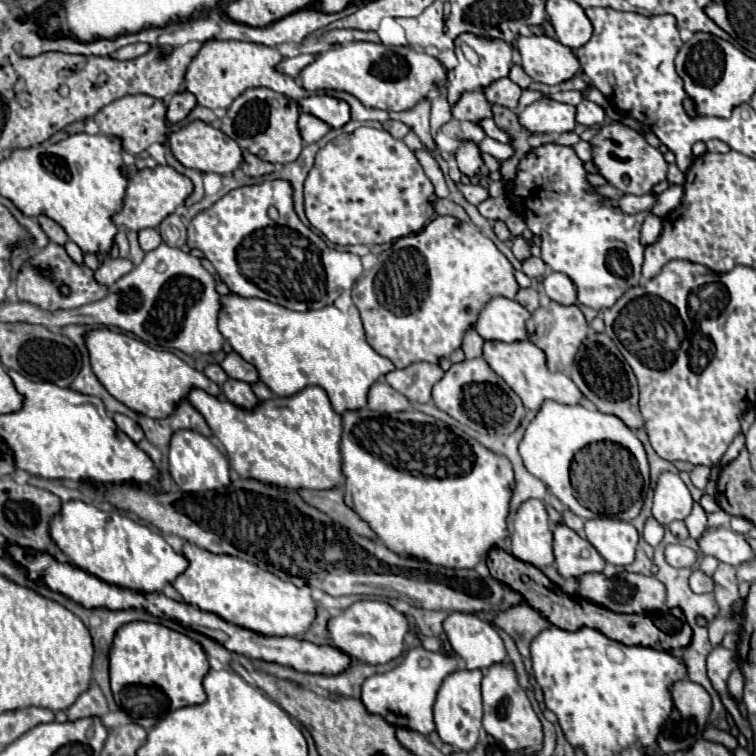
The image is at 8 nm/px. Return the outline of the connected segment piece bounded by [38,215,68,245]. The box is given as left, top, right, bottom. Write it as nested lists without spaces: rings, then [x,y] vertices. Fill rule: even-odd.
[[[40,215],[40,217],[38,217],[38,223],[40,223],[40,227],[44,229],[44,233],[48,235],[48,239],[50,239],[52,243],[56,243],[56,245],[64,245],[64,243],[68,241],[66,231],[64,231],[56,221],[52,221],[50,217]]]

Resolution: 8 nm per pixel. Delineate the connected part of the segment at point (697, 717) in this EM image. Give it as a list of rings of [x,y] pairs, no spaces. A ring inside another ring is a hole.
[[[688,679],[672,683],[670,693],[672,693],[674,709],[672,709],[672,715],[668,717],[664,729],[658,735],[658,747],[660,747],[660,751],[664,755],[678,753],[678,751],[682,751],[682,753],[690,751],[692,745],[702,739],[704,729],[706,729],[706,721],[708,721],[708,713],[712,709],[710,695],[704,691],[704,687],[700,687],[700,685],[696,685],[696,683],[688,681]]]

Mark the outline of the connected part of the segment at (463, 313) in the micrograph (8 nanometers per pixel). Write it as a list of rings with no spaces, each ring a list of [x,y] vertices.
[[[436,217],[418,235],[398,239],[388,251],[380,253],[376,265],[354,285],[352,301],[360,311],[370,347],[388,357],[398,369],[406,369],[418,361],[438,365],[442,359],[448,359],[462,347],[466,331],[474,327],[490,299],[514,299],[518,291],[514,267],[476,225],[462,223],[456,217]]]

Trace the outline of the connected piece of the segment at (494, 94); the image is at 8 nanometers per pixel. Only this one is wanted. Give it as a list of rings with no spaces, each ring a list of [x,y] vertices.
[[[504,77],[504,79],[498,79],[496,83],[492,83],[492,87],[488,87],[488,91],[484,91],[484,95],[488,95],[490,103],[498,103],[498,105],[506,105],[508,109],[516,109],[522,89],[516,83],[512,83],[508,77]]]

